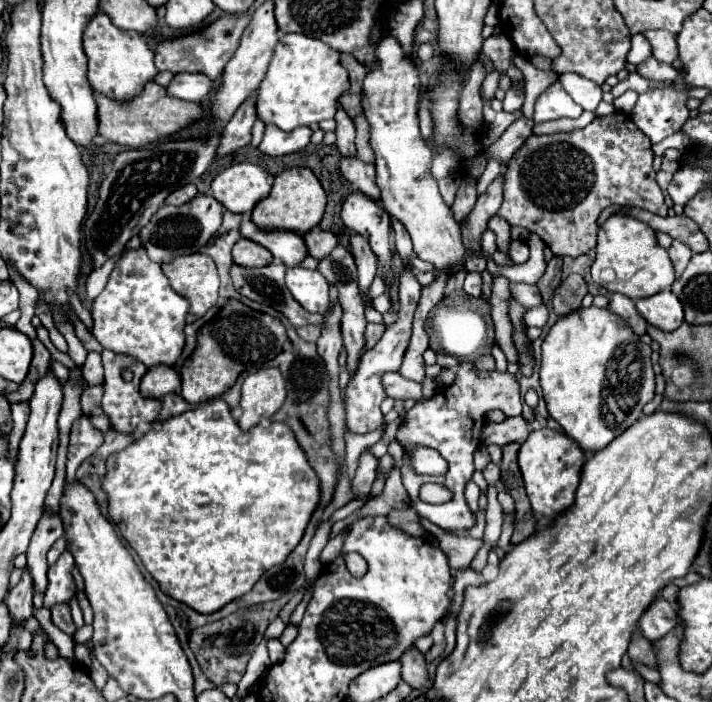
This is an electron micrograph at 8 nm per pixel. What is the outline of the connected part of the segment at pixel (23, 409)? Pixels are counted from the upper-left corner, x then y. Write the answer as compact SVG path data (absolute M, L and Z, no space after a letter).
M17 402L11 404L11 420L13 420L13 430L9 432L9 460L17 460L17 444L21 442L21 436L25 432L25 424L29 418L29 404L27 402Z

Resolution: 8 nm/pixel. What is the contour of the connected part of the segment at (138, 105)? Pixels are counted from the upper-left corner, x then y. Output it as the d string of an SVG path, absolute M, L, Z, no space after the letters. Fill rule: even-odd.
M155 82L145 84L145 92L129 100L129 104L117 104L117 100L109 100L107 96L101 96L101 92L95 92L95 100L97 100L97 114L99 114L97 132L109 142L129 146L129 148L141 148L155 140L171 136L203 116L203 110L197 102L171 98L165 94L165 88Z

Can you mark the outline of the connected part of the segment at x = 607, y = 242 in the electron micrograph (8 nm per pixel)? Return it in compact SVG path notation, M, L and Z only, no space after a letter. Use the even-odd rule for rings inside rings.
M619 214L609 216L607 222L599 228L597 258L591 266L591 276L595 284L629 298L653 296L675 282L673 264L667 250L657 244L655 232L645 222Z

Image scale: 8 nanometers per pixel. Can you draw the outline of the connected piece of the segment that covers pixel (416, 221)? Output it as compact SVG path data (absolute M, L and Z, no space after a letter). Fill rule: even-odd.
M385 34L375 48L377 64L369 68L363 80L363 114L369 120L369 144L375 152L377 186L381 190L383 208L397 218L411 234L413 250L421 260L433 262L435 270L457 274L465 248L461 242L461 228L455 222L451 208L443 202L437 180L431 176L431 148L419 130L419 92L421 80L411 56L405 54L401 42Z

